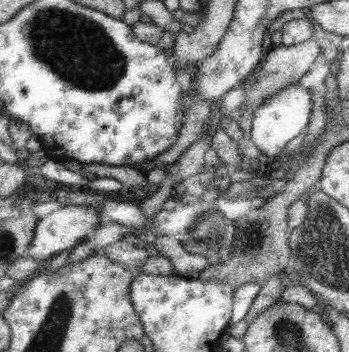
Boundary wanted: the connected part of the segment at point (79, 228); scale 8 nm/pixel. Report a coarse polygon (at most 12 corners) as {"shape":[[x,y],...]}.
{"shape":[[65,205],[36,221],[26,256],[46,264],[106,220]]}

